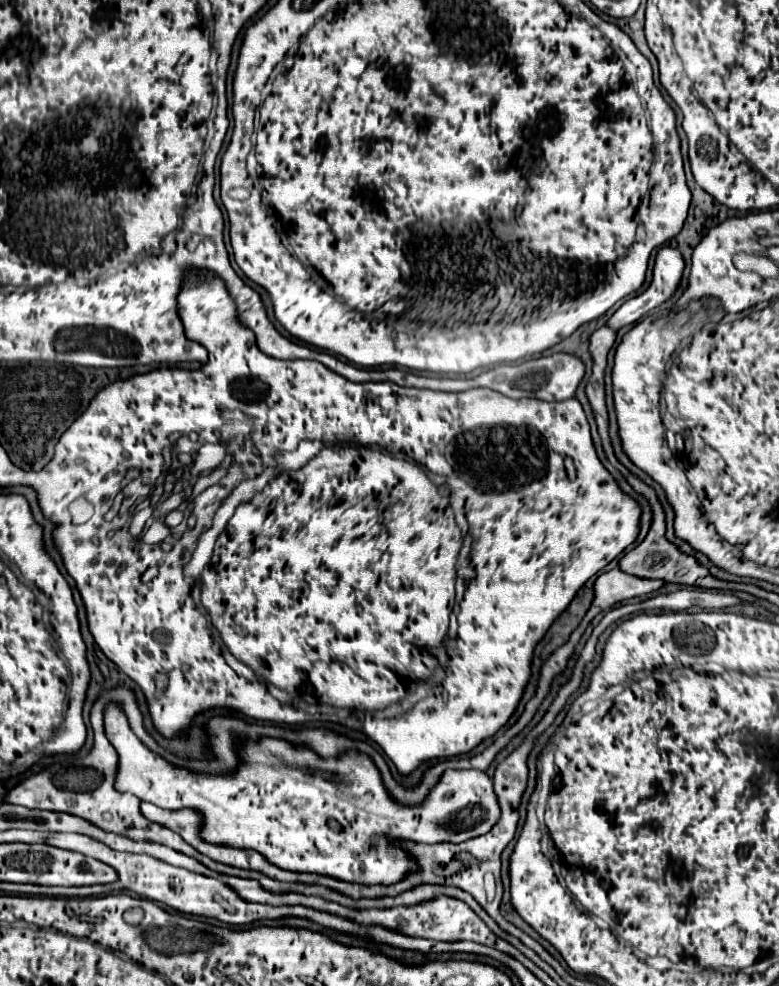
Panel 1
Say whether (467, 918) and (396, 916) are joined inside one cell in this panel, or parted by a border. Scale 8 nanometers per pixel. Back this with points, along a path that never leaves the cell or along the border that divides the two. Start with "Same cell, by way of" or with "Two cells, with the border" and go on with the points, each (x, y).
Same cell, by way of (429, 933)

